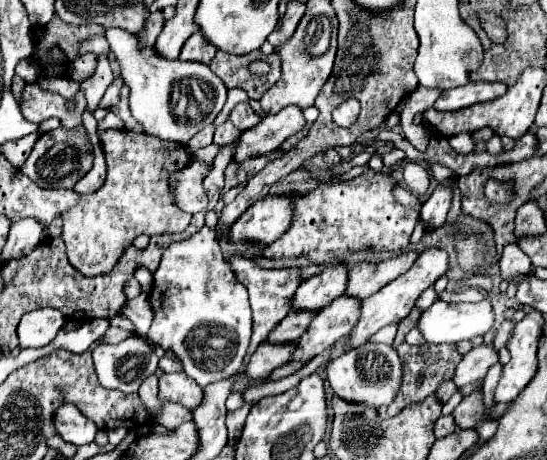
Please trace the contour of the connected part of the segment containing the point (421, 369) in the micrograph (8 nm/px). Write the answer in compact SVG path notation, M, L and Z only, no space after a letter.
M403 343L403 345L397 347L397 353L401 355L401 361L403 361L403 367L405 367L405 383L401 385L401 395L397 395L397 399L389 407L379 407L377 409L377 413L379 413L381 419L395 417L407 405L419 403L427 395L433 395L441 381L453 379L453 371L455 371L457 363L461 361L461 357L455 351L455 345L435 345L435 343L427 343L423 347L413 347L413 345Z

